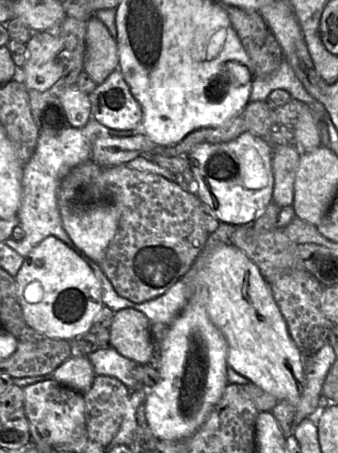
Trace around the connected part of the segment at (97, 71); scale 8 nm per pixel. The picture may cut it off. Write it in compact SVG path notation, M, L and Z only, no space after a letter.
M95 16L87 21L84 71L98 85L118 68L118 45L107 27Z

